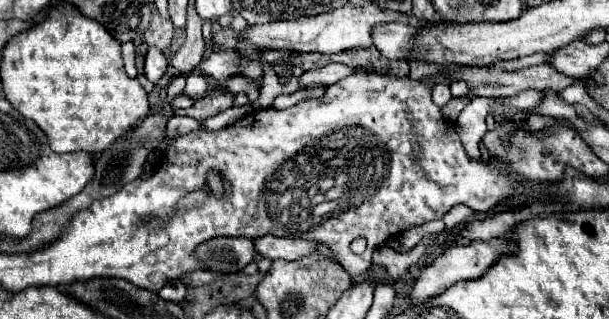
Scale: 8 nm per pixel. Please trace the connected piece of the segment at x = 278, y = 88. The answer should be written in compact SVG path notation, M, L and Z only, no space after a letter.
M263 64L263 72L265 76L259 90L260 96L251 104L254 109L269 108L277 96L294 93L299 89L299 80L295 76L290 77L288 84L281 85L271 64Z

